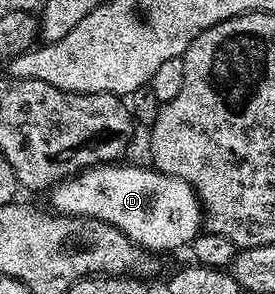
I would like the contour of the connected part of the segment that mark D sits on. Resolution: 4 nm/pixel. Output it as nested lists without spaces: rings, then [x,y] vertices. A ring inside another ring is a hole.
[[[111,163],[96,165],[75,173],[64,181],[58,182],[49,190],[49,208],[63,217],[91,217],[100,219],[128,235],[128,239],[135,245],[141,245],[147,251],[154,249],[178,249],[181,245],[189,246],[198,236],[204,225],[202,202],[192,186],[184,183],[184,179],[172,177],[168,173],[160,173],[153,167],[145,169],[142,165],[122,165]]]

